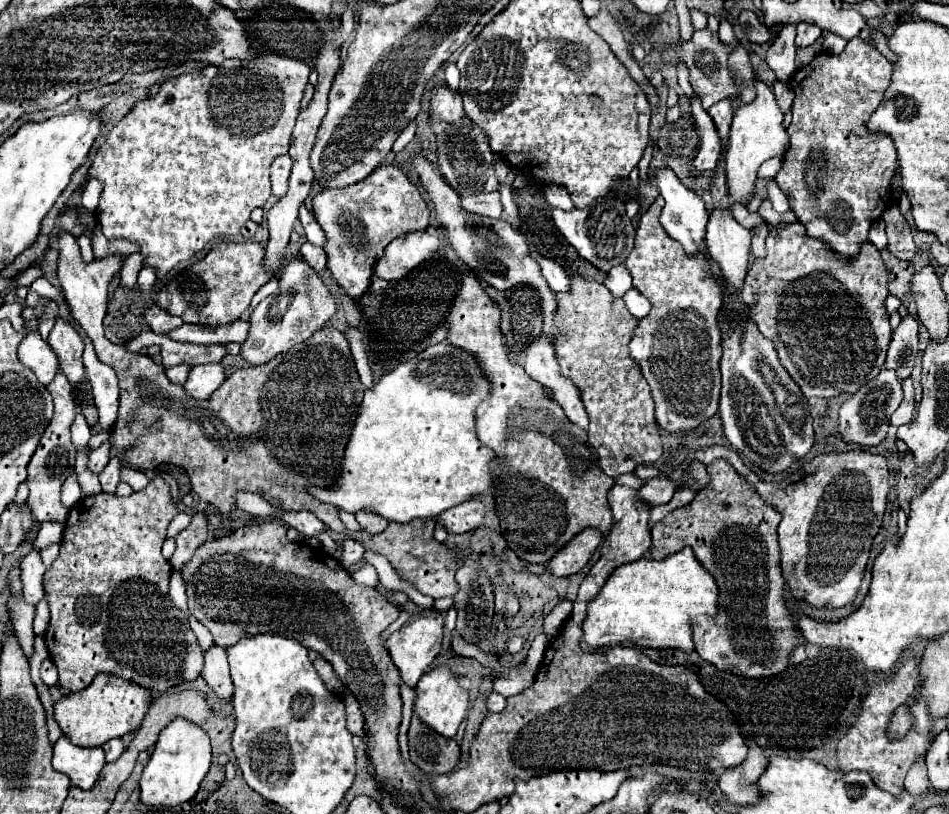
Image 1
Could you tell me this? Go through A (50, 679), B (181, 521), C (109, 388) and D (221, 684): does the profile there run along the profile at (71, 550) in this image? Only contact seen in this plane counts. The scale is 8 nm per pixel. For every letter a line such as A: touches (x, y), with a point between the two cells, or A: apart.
A: touches (56, 668)
B: touches (169, 523)
C: apart
D: touches (203, 662)

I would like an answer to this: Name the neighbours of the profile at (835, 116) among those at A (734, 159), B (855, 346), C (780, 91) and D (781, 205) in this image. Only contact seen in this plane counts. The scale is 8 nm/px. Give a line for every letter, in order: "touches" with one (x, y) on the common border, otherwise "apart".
A: touches (789, 142)
B: touches (829, 244)
C: touches (793, 94)
D: touches (783, 193)

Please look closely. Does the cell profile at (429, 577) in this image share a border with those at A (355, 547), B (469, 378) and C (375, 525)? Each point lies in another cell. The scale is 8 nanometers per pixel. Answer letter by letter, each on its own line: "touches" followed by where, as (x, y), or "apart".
A: touches (361, 543)
B: touches (412, 520)
C: touches (378, 533)

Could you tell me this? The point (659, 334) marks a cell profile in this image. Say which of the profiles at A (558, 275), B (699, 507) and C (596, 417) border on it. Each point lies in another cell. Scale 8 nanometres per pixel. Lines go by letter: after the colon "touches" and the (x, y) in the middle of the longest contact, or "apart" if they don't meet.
A: apart
B: apart
C: touches (643, 375)

